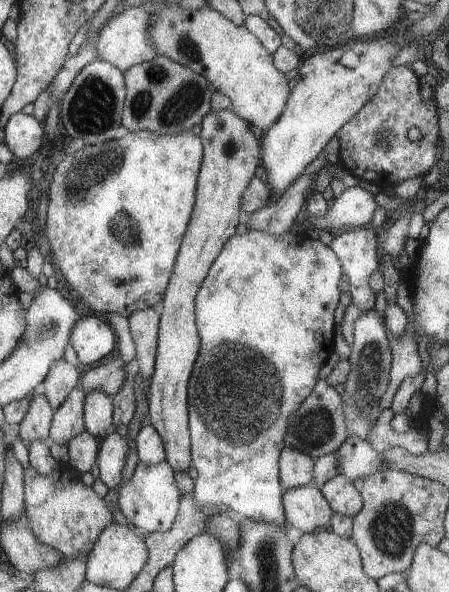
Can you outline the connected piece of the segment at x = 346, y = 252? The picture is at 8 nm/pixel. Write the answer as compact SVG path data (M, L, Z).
M352 228L346 233L332 237L328 247L343 263L348 278L350 303L362 313L374 307L374 293L368 287L368 275L377 271L380 260L378 240L374 231Z

